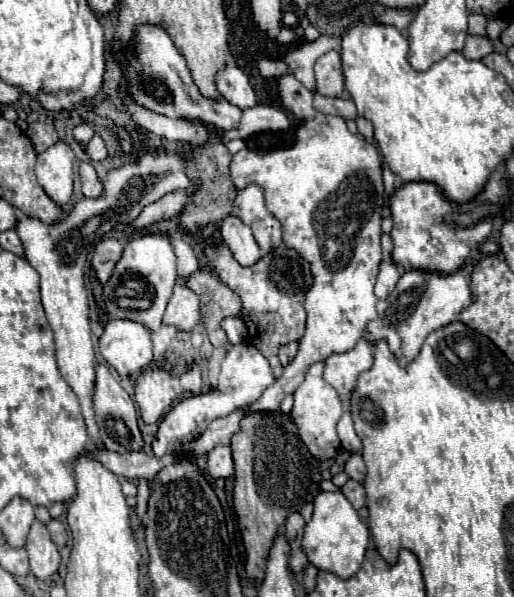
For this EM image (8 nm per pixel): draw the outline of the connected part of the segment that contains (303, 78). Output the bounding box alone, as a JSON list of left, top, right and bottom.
[285,36,341,94]

